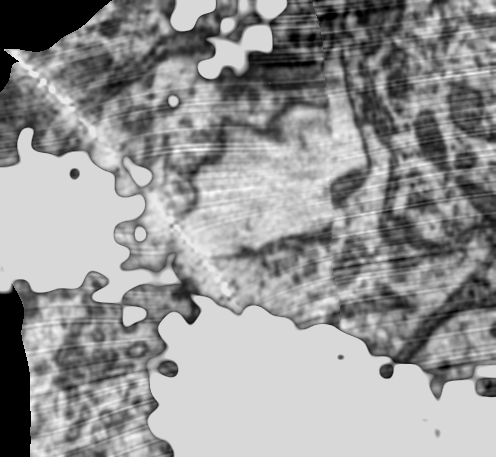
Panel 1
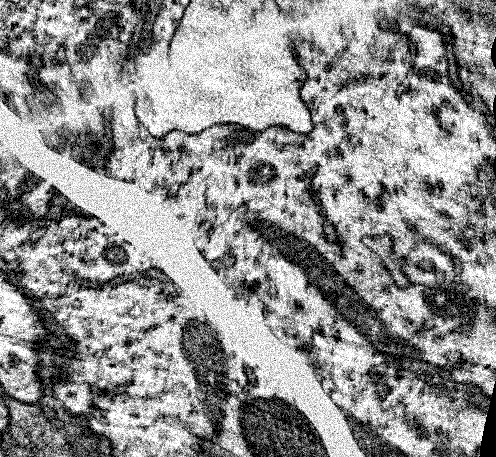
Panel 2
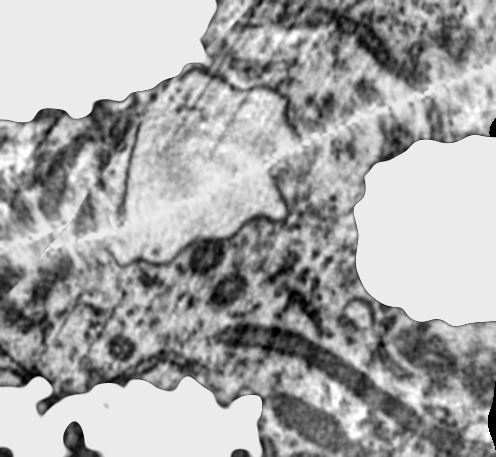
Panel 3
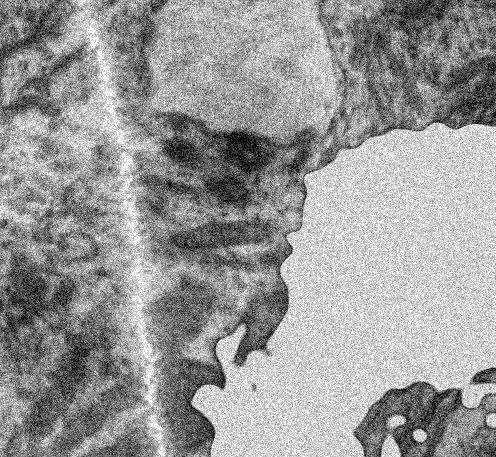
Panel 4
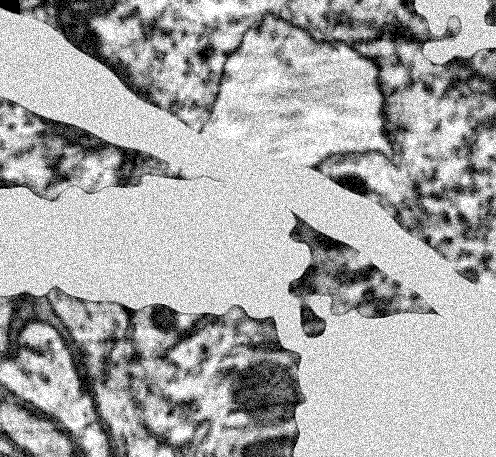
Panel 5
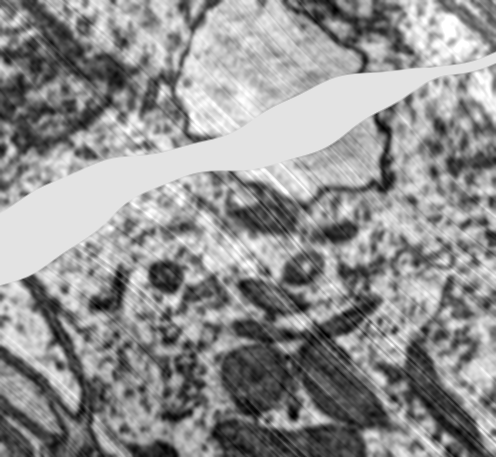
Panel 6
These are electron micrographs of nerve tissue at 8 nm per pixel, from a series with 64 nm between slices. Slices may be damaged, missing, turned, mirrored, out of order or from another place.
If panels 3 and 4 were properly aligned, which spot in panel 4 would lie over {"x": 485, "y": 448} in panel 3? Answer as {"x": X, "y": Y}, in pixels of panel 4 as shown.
{"x": 0, "y": 404}

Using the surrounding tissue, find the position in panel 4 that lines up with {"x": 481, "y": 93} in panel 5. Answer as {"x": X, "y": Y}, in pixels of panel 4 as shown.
{"x": 52, "y": 84}

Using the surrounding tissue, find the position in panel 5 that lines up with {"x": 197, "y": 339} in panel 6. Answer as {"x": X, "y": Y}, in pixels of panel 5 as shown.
{"x": 195, "y": 371}

